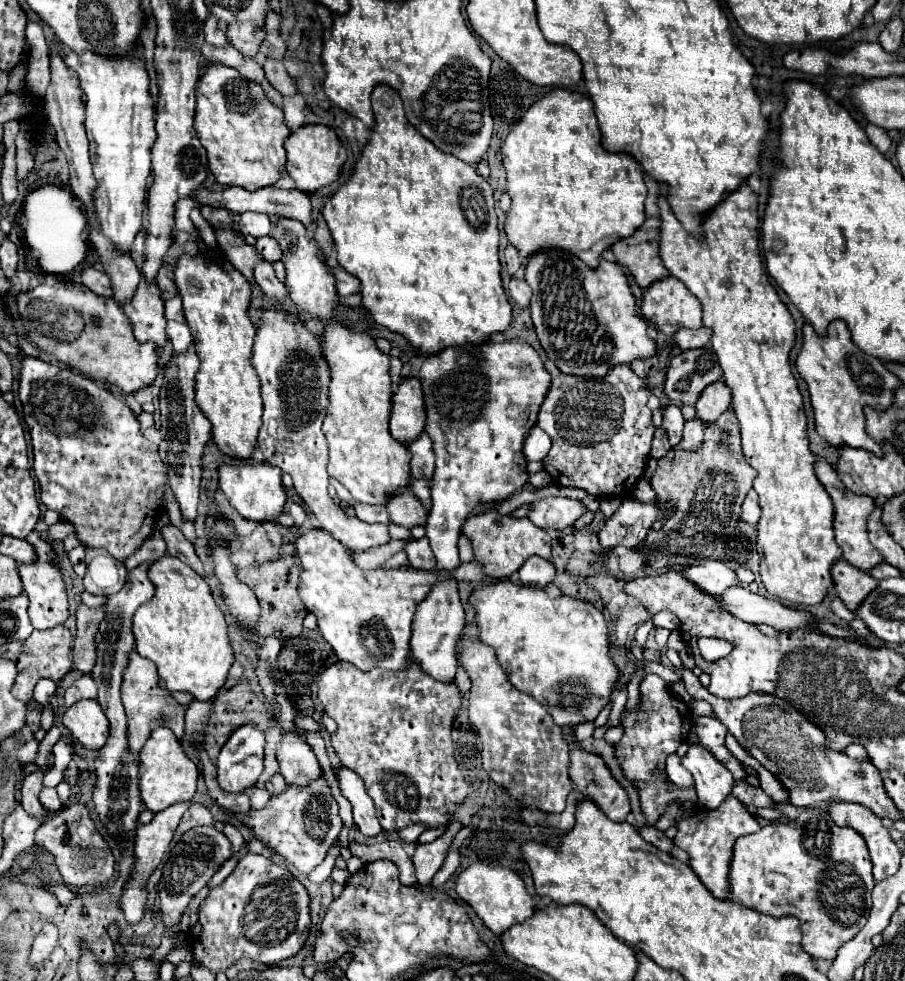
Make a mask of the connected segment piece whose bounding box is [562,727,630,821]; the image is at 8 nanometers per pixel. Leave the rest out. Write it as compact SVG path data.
M562 727L562 733L564 733L564 739L568 741L568 745L572 747L572 749L570 749L570 779L574 781L574 785L582 791L584 797L594 799L594 801L600 805L600 809L602 809L612 821L624 821L626 815L630 813L630 799L628 799L626 789L614 779L614 775L610 773L608 765L604 763L604 759L602 759L598 753L586 751L586 749L576 741L572 727Z

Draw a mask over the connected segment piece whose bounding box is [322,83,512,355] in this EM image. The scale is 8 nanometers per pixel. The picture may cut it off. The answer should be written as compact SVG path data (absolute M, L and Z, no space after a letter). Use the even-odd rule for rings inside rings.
M376 85L372 91L372 109L374 109L374 127L370 129L370 139L362 149L362 155L358 163L354 165L350 179L340 185L340 189L326 201L324 205L324 219L332 231L332 239L338 247L338 263L354 277L360 279L362 283L362 305L370 315L374 317L376 323L388 327L390 331L396 331L404 335L420 353L436 353L442 351L444 347L454 347L454 345L476 345L486 341L488 335L496 331L508 329L512 321L512 307L508 303L508 297L504 293L502 281L500 281L500 259L498 259L498 227L496 227L496 211L494 211L494 197L492 197L492 187L490 183L478 175L476 167L470 163L462 163L458 157L440 151L430 139L426 139L422 133L416 131L414 125L408 123L402 107L402 99L398 91L394 91L388 85Z

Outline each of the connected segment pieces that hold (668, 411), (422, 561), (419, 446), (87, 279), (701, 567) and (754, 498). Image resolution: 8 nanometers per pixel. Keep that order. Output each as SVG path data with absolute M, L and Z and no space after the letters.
M666 405L662 409L662 427L672 443L672 447L676 447L682 439L682 425L684 425L684 417L680 413L678 405Z
M422 537L418 541L410 541L406 545L406 555L408 555L408 561L414 569L428 569L432 571L434 569L434 555L430 551L430 545L428 545L428 539Z
M426 433L418 435L418 439L410 441L408 451L412 455L410 459L410 471L412 477L416 479L432 479L432 471L434 471L434 453L432 453L432 441Z
M82 267L82 269L80 269L80 275L82 275L82 283L84 283L88 289L92 289L94 293L104 295L104 297L110 297L110 295L112 295L110 279L108 279L102 271L96 271L94 267Z
M712 559L686 567L684 577L710 595L722 595L722 591L740 585L736 571L726 567L722 561L712 561Z
M750 491L742 503L742 519L750 525L756 525L760 519L760 505L758 505L758 495Z

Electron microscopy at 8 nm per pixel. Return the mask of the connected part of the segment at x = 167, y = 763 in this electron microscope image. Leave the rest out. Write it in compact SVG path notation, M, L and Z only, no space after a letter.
M158 727L150 733L146 745L140 751L142 765L140 765L140 797L146 809L158 813L174 803L192 801L196 793L198 781L198 767L188 759L180 741L168 727Z

